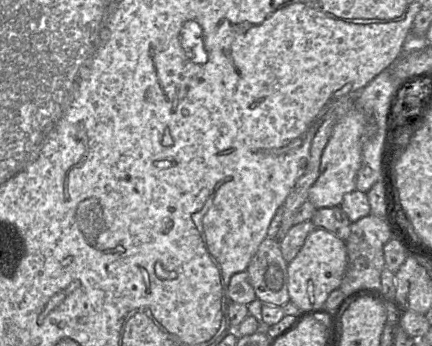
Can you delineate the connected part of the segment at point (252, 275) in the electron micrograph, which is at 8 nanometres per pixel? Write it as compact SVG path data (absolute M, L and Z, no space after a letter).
M266 237L246 269L256 298L263 304L281 307L290 301L287 267L279 240Z

